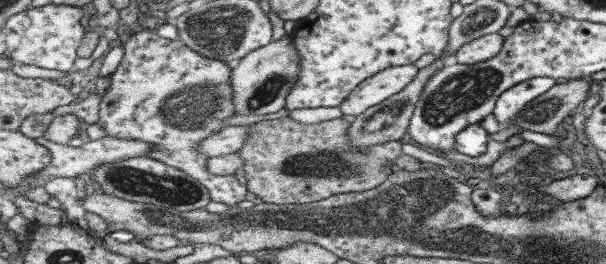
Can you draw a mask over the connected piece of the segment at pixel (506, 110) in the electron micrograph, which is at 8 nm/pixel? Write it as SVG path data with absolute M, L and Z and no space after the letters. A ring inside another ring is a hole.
M536 77L527 79L513 88L506 90L498 100L494 110L494 116L499 127L515 128L513 120L519 116L519 110L537 98L543 92L549 90L555 84L554 80L546 77Z

